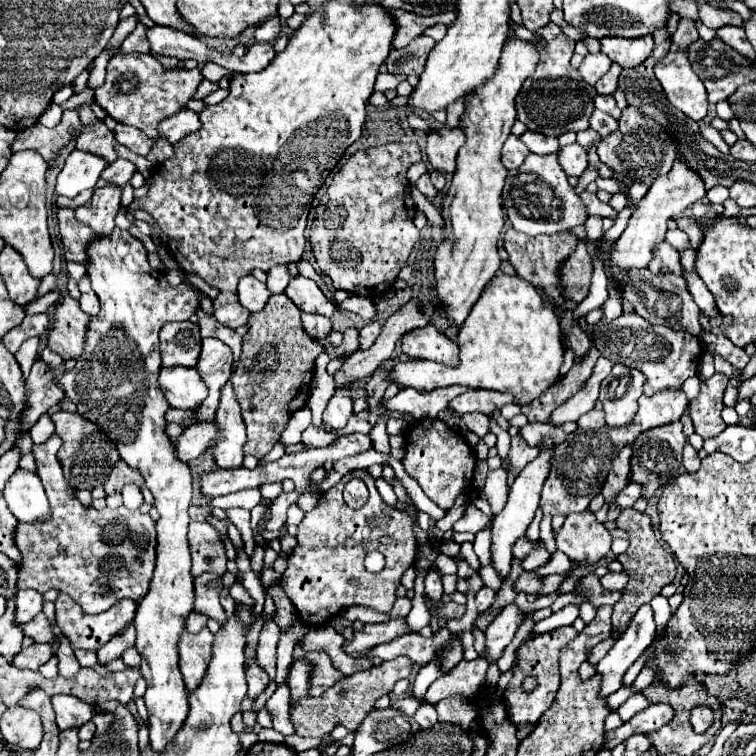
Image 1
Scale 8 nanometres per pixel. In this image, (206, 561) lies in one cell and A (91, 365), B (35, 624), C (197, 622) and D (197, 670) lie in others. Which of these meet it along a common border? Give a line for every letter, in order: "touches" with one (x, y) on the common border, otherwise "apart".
A: touches (190, 550)
B: apart
C: apart
D: apart

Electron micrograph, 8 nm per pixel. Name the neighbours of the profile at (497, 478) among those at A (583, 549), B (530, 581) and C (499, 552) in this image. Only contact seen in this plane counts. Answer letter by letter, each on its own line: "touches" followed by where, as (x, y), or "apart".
A: apart
B: apart
C: touches (505, 504)

